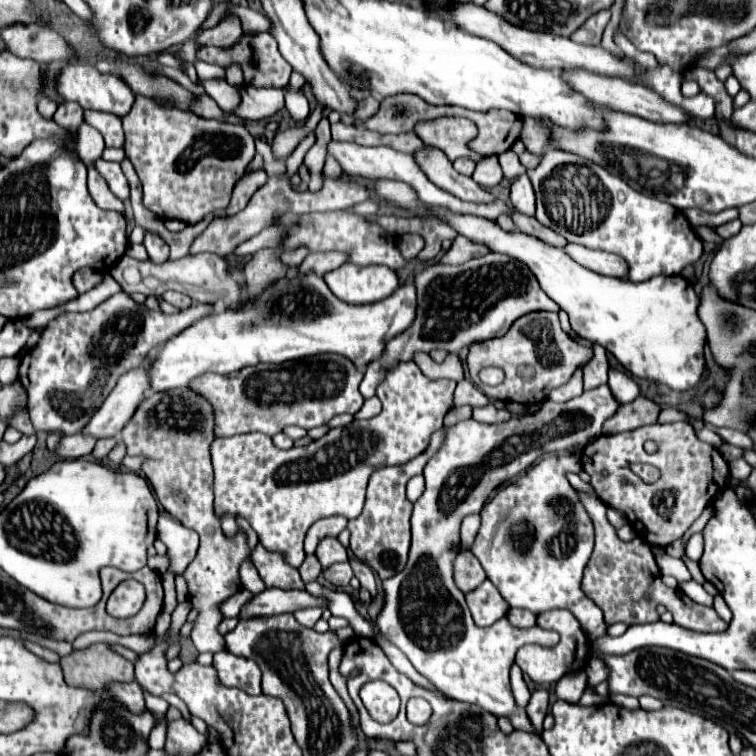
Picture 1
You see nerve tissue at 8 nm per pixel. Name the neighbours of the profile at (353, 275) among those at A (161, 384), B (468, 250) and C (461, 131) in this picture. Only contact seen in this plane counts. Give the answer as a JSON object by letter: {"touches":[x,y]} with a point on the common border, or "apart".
{"A":{"touches":[354,303]},"B":"apart","C":"apart"}

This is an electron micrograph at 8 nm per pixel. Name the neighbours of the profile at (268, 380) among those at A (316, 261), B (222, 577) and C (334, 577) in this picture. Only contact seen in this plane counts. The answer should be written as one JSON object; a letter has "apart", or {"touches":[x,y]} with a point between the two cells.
{"A":"apart","B":{"touches":[210,406]},"C":"apart"}

